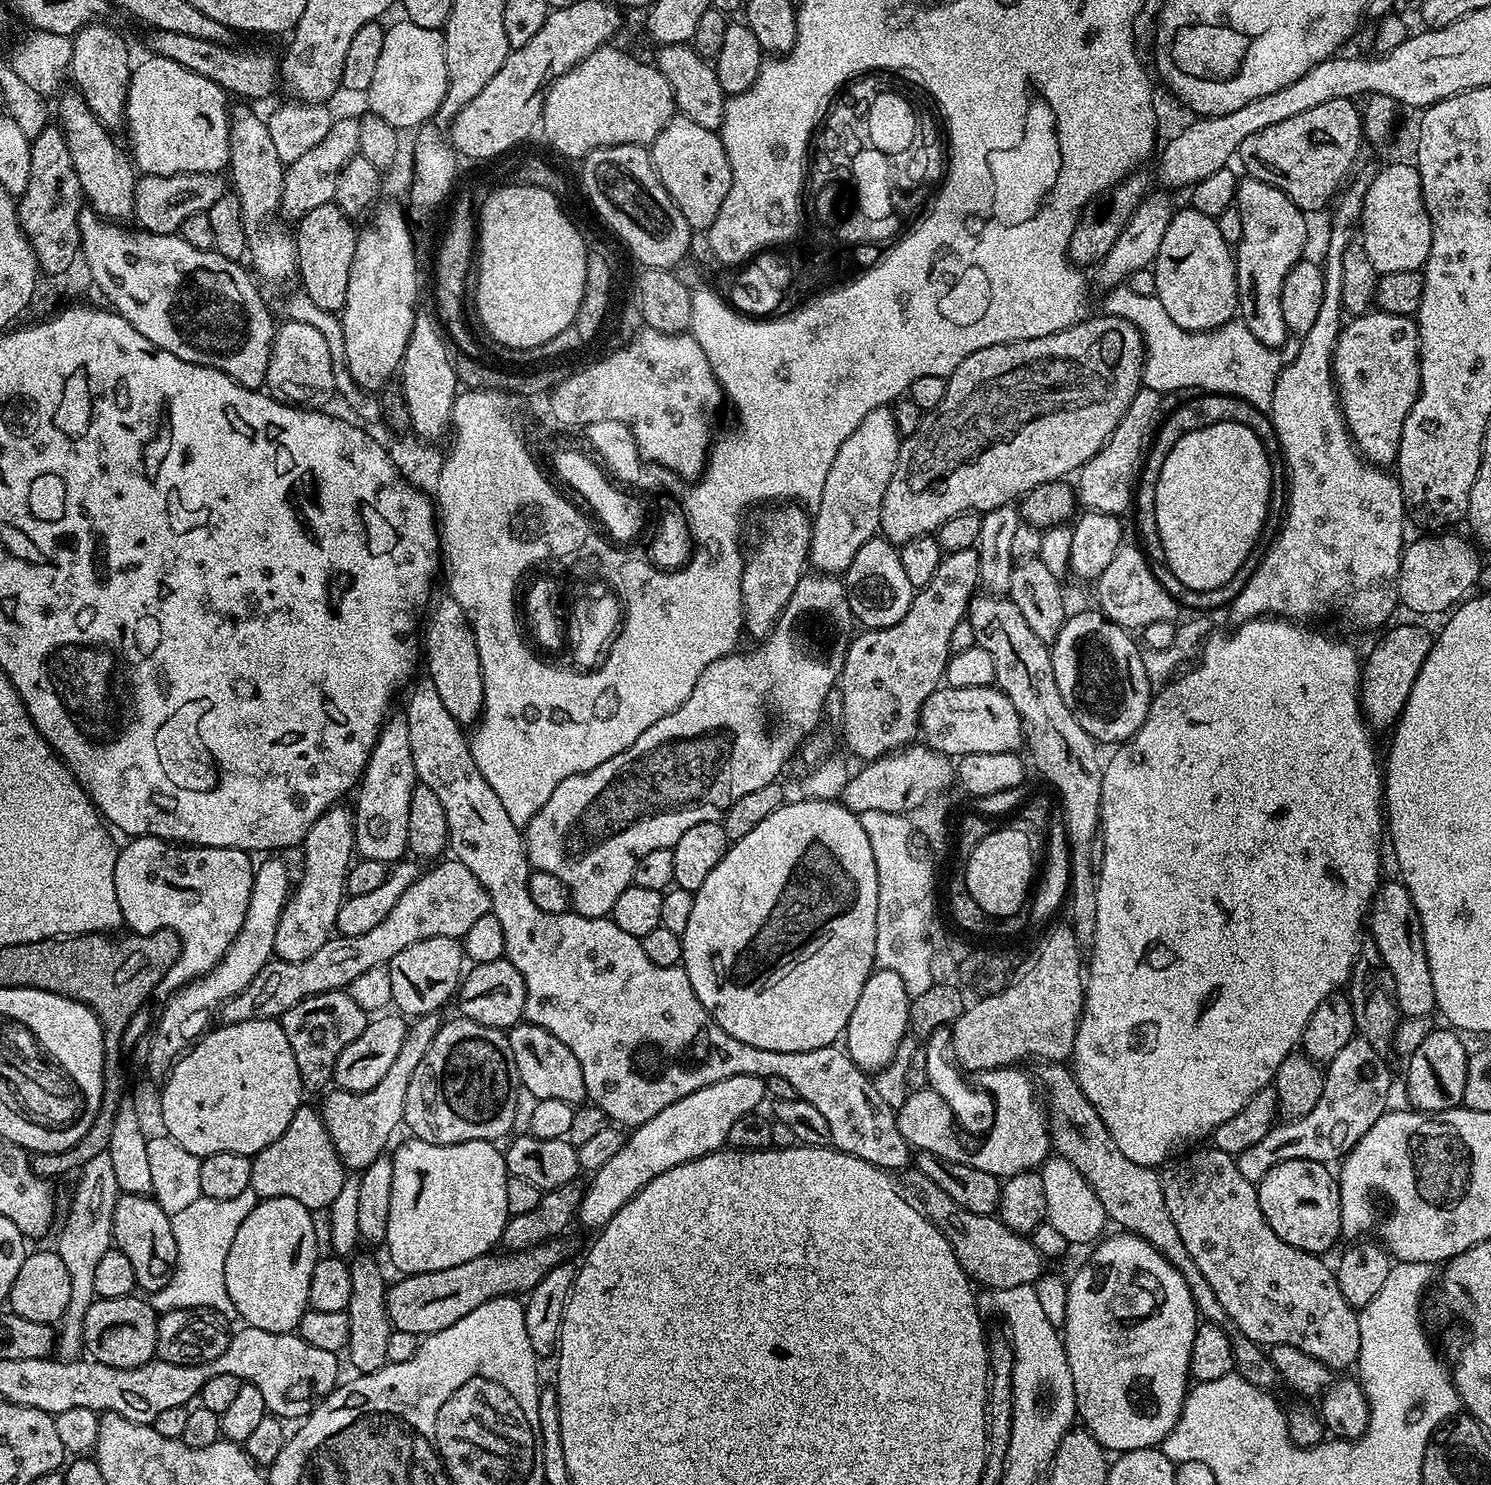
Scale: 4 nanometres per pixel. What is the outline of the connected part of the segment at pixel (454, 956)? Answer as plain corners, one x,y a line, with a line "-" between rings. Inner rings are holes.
426,938
398,950
386,965
390,974
390,994
397,1013
408,1018
430,1016
439,1013
448,999
457,995
466,968
464,945
457,938

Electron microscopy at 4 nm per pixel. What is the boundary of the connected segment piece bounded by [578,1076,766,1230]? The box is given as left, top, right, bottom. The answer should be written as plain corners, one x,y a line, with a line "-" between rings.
731,1076
722,1082
702,1086
702,1090
686,1094
686,1098
678,1098
678,1102
654,1114
654,1118
633,1127
632,1137
630,1134
625,1139
618,1154
597,1169
591,1177
592,1185
589,1183
585,1187
579,1223
593,1230
603,1228
618,1210
622,1210
624,1203
636,1197
658,1174
723,1149
730,1126
734,1126
738,1118
753,1115
763,1100
766,1100
766,1084
761,1077

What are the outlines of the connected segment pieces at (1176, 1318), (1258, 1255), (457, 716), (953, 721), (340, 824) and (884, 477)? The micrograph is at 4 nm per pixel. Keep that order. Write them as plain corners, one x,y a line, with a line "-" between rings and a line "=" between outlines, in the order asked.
1126,1231
1119,1235
1101,1239
1091,1249
1088,1261
1067,1281
1062,1325
1079,1419
1084,1419
1086,1431
1112,1454
1159,1445
1178,1422
1190,1387
1190,1346
1194,1346
1198,1323
1183,1274
1142,1237
=
1207,1146
1201,1152
1189,1151
1185,1160
1180,1160
1177,1164
1169,1163
1167,1167
1160,1172
1160,1181
1162,1182
1162,1194
1166,1198
1166,1210
1170,1210
1170,1218
1174,1218
1174,1226
1178,1226
1178,1238
1182,1238
1186,1246
1186,1254
1194,1260
1194,1266
1202,1272
1202,1278
1210,1284
1210,1290
1214,1290
1214,1298
1222,1302
1222,1310
1226,1310
1229,1321
1234,1325
1235,1331
1241,1332
1246,1338
1253,1340
1255,1344
1261,1346
1271,1346
1281,1344
1282,1346
1298,1346
1302,1354
1310,1354
1310,1358
1318,1358
1327,1368
1339,1370
1339,1368
1351,1369
1358,1359
1358,1350
1360,1349
1360,1318
1357,1311
1350,1307
1346,1298
1342,1298
1342,1290
1338,1290
1335,1271
1323,1264
1319,1255
1311,1252
1303,1252
1278,1238
1274,1230
1270,1230
1270,1222
1262,1214
1262,1206
1258,1206
1258,1194
1256,1185
1251,1184
1246,1178
1242,1178
1242,1173
1238,1170
1234,1157
1218,1150
1214,1146
=
444,594
444,597
440,601
438,600
435,601
436,609
434,609
435,604
431,609
432,617
429,618
428,629
424,632
424,640
428,643
426,676
427,679
434,682
434,690
438,690
438,694
442,698
442,706
446,706
446,710
450,710
450,714
457,723
461,726
472,726
479,721
484,711
484,675
482,674
482,662
478,658
474,630
471,622
466,618
462,606
451,594
=
996,686
937,688
924,700
918,732
923,743
948,758
959,758
966,754
1019,753
1025,743
1018,710
1007,694
=
333,806
328,808
310,826
302,845
304,851
304,873
300,876
300,881
295,881
294,895
284,905
284,910
280,916
276,933
274,934
273,953
275,959
286,962
306,962
310,954
318,954
322,946
333,935
336,925
336,918
340,905
346,899
346,889
344,883
348,877
348,869
354,863
354,853
356,852
356,826
353,819
353,809
345,806
=
883,406
870,410
870,414
862,418
858,430
842,442
842,450
834,454
834,466
830,466
830,474
826,474
826,486
822,486
822,498
815,505
812,520
808,558
817,573
847,572
858,550
880,532
882,498
886,498
886,486
890,486
890,478
894,478
901,443
892,408

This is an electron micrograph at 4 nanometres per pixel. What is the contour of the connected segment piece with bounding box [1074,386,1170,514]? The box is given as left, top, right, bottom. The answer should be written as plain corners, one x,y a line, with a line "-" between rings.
1140,387
1134,394
1134,402
1122,414
1118,426
1110,434
1098,454
1078,469
1074,487
1079,503
1090,512
1124,514
1134,504
1134,493
1140,482
1140,472
1152,448
1156,431
1164,425
1170,411
1169,397
1158,390

